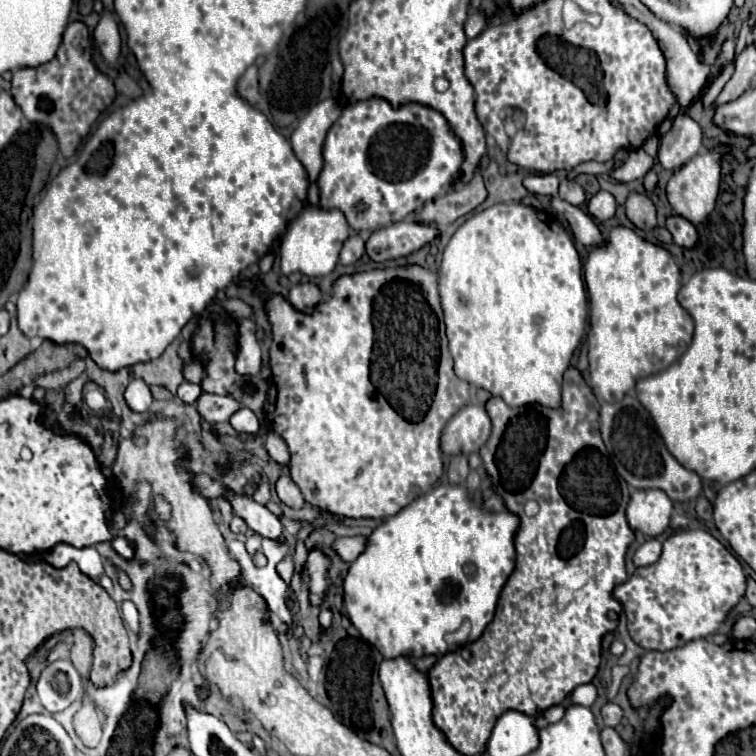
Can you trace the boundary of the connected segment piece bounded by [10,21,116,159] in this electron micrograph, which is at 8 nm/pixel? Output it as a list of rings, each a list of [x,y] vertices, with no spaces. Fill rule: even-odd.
[[[74,21],[66,27],[62,43],[52,61],[34,69],[18,69],[12,75],[10,93],[16,105],[22,109],[28,121],[44,125],[56,135],[60,153],[66,159],[74,155],[80,141],[88,135],[88,127],[94,125],[98,115],[110,107],[116,97],[114,81],[94,67],[90,47],[90,29],[84,23]]]

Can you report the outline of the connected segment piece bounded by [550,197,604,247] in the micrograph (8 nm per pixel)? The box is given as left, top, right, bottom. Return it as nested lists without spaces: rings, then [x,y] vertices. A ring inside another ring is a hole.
[[[552,197],[550,201],[552,209],[560,215],[564,215],[564,219],[570,223],[572,235],[576,241],[580,241],[584,247],[596,247],[596,245],[604,245],[604,235],[598,229],[598,225],[594,225],[594,219],[588,217],[580,207],[574,207],[566,201],[562,201],[560,197]]]

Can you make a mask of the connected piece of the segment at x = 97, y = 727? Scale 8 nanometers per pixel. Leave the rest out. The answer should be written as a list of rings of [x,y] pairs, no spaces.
[[[84,703],[82,709],[74,715],[74,731],[80,741],[86,741],[86,747],[96,747],[102,737],[102,711],[92,703]]]

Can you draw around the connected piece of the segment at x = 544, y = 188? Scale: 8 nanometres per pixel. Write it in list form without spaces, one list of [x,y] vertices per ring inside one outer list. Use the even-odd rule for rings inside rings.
[[[530,173],[524,177],[524,187],[534,193],[534,195],[542,195],[542,197],[548,197],[548,195],[556,195],[558,193],[558,177],[548,173],[548,175],[542,175],[542,173]]]

